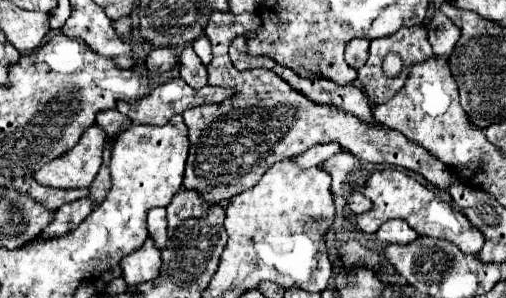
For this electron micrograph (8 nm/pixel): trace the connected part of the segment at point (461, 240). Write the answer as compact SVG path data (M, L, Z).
M386 168L386 170L374 172L370 176L370 180L366 182L364 196L368 196L374 202L374 208L356 216L356 226L362 232L374 234L384 222L388 222L392 218L400 218L400 220L406 220L420 236L448 240L448 242L456 244L466 254L478 254L484 244L484 236L468 222L468 218L460 210L452 208L448 202L438 198L430 188L426 188L424 184L406 176L400 170Z

